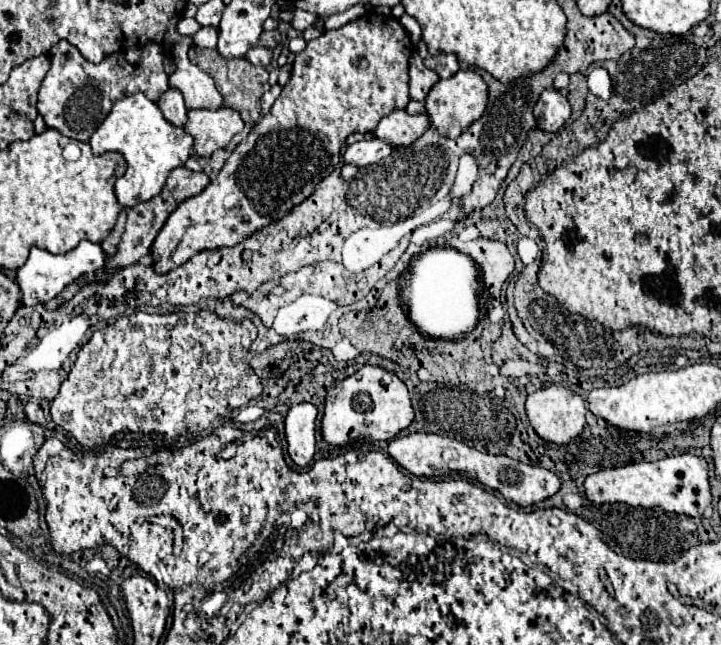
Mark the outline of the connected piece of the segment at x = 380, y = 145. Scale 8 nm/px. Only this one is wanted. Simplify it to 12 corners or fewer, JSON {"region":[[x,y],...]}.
{"region":[[380,138],[346,148],[344,164],[376,164],[392,152]]}

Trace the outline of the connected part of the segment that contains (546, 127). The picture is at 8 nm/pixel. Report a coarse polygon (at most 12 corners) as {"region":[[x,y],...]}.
{"region":[[548,88],[536,102],[536,126],[558,132],[570,118],[570,104]]}

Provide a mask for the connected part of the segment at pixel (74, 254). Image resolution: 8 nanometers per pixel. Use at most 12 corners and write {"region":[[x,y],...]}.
{"region":[[82,240],[54,256],[32,248],[18,270],[26,306],[56,298],[106,262],[102,244]]}

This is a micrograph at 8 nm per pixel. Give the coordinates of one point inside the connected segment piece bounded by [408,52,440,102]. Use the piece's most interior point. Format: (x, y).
(421, 79)

